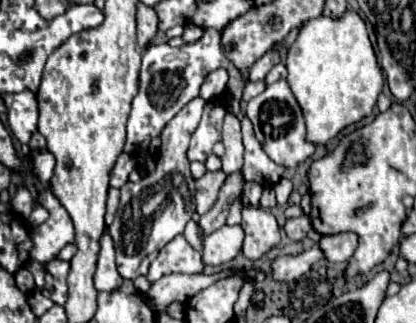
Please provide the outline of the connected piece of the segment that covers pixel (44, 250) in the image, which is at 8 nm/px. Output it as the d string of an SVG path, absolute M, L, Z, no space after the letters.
M50 188L38 192L38 202L50 212L50 218L46 224L38 226L38 230L32 230L32 258L40 264L46 264L56 258L66 244L74 244L74 226L66 208L58 202Z

